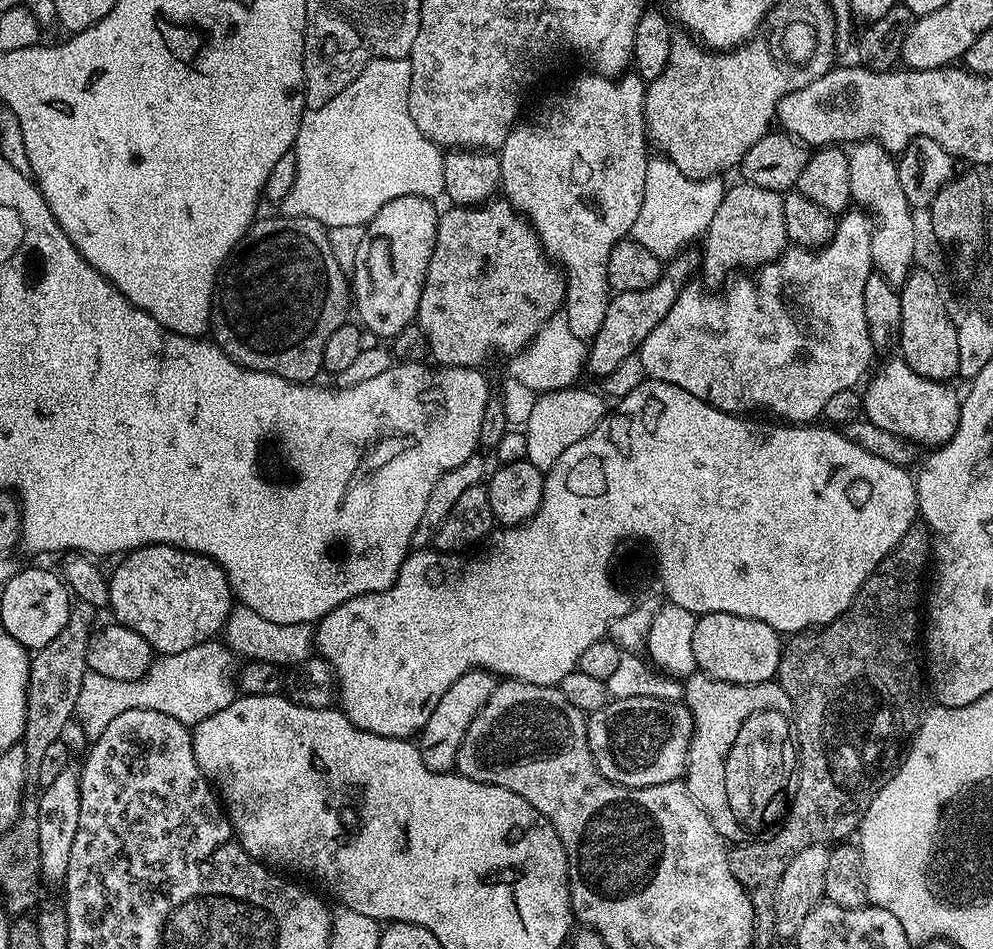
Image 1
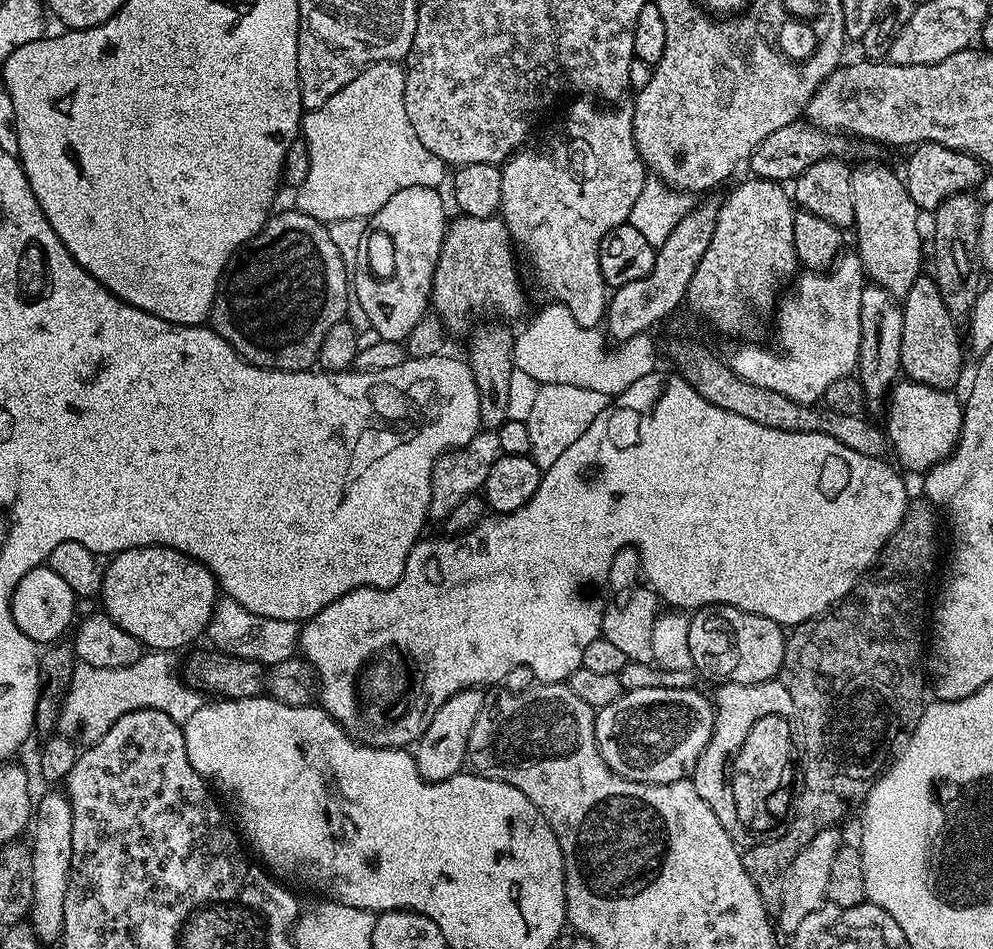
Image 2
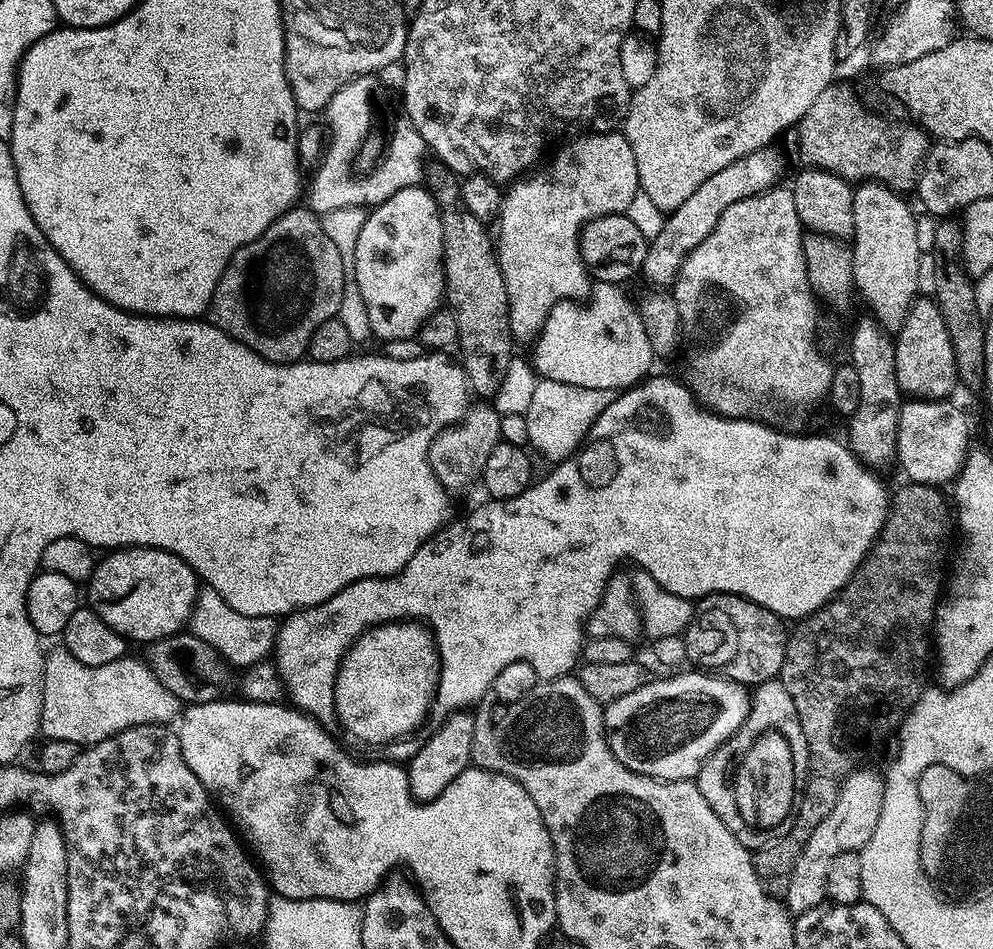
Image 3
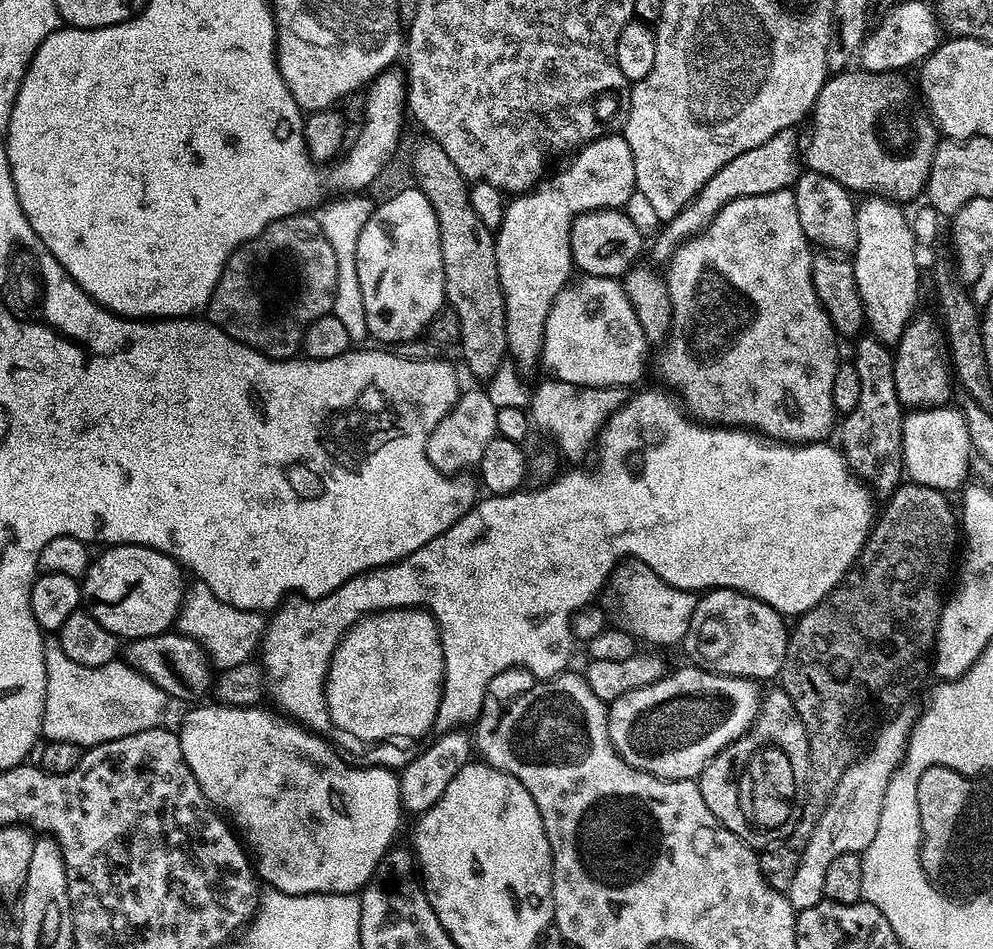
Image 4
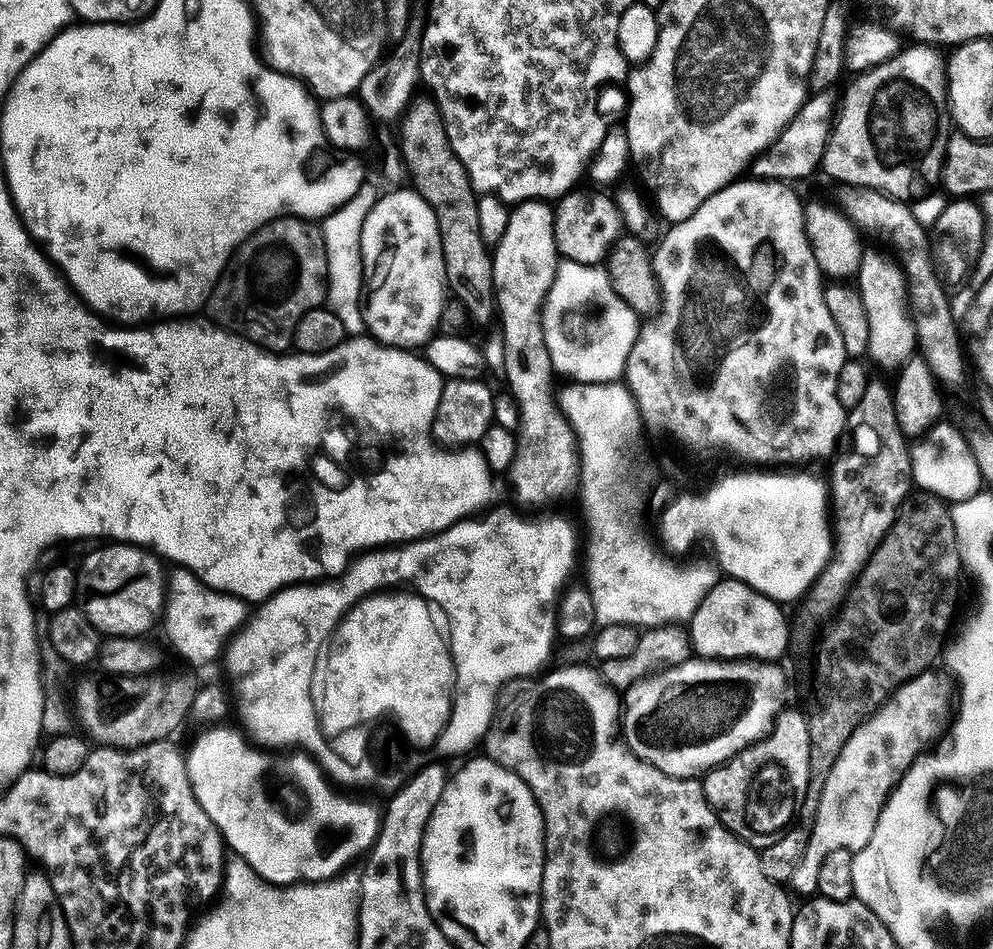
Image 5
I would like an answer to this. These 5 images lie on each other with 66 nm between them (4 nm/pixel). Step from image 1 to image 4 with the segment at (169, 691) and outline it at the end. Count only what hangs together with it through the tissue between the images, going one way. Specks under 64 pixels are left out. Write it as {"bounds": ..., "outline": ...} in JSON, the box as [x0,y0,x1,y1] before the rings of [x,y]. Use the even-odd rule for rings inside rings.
{"bounds":[40,638,170,750],"outline":[[[52,638],[44,645],[44,661],[46,662],[46,698],[42,710],[42,726],[40,735],[45,741],[74,742],[81,750],[98,746],[102,742],[117,740],[147,728],[159,728],[165,723],[164,711],[170,705],[170,697],[150,682],[139,670],[132,668],[123,659],[117,658],[106,666],[82,666],[66,658],[59,639]]]}

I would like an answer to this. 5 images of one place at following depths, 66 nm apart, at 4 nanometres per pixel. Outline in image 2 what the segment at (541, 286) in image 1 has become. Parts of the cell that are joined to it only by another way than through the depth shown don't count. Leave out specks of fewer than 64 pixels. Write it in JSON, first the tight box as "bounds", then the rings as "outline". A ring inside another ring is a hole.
{"bounds":[431,214,528,333],"outline":[[[460,214],[457,217],[453,224],[451,221],[447,225],[438,266],[434,270],[431,311],[439,316],[449,333],[467,333],[473,327],[472,319],[483,312],[494,312],[498,315],[495,317],[504,322],[518,319],[528,300],[516,269],[517,253],[512,235],[503,219],[499,215],[470,218]]]}

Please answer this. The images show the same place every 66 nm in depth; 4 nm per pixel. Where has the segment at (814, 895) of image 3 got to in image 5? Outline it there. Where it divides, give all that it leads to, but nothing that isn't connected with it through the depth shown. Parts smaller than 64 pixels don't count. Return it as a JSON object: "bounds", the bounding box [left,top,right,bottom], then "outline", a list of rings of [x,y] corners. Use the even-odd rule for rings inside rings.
{"bounds":[790,670,948,898],"outline":[[[929,670],[899,684],[879,712],[863,720],[842,748],[838,762],[834,762],[826,778],[822,798],[814,806],[816,817],[810,820],[812,833],[806,854],[802,854],[790,881],[791,891],[796,891],[800,898],[816,892],[818,866],[822,866],[826,854],[833,850],[850,850],[855,854],[870,842],[870,834],[874,834],[880,812],[896,783],[921,755],[924,743],[939,730],[948,710],[948,696],[943,682],[934,673]]]}

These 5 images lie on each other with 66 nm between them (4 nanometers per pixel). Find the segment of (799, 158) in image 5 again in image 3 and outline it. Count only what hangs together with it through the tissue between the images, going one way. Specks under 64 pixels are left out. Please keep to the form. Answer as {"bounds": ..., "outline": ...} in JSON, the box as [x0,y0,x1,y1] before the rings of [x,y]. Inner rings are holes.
{"bounds":[642,146,784,289],"outline":[[[770,146],[759,148],[738,158],[738,162],[730,162],[730,166],[718,170],[718,174],[710,174],[710,178],[706,178],[706,182],[702,182],[702,186],[698,186],[698,190],[694,190],[694,194],[690,194],[686,202],[682,202],[682,206],[667,213],[657,236],[650,240],[642,269],[642,276],[656,287],[653,289],[663,289],[660,288],[663,284],[668,286],[675,281],[688,255],[702,242],[706,242],[706,238],[710,238],[710,230],[718,226],[718,218],[722,218],[726,206],[734,206],[734,202],[742,198],[767,192],[781,183],[784,162],[773,150]]]}

